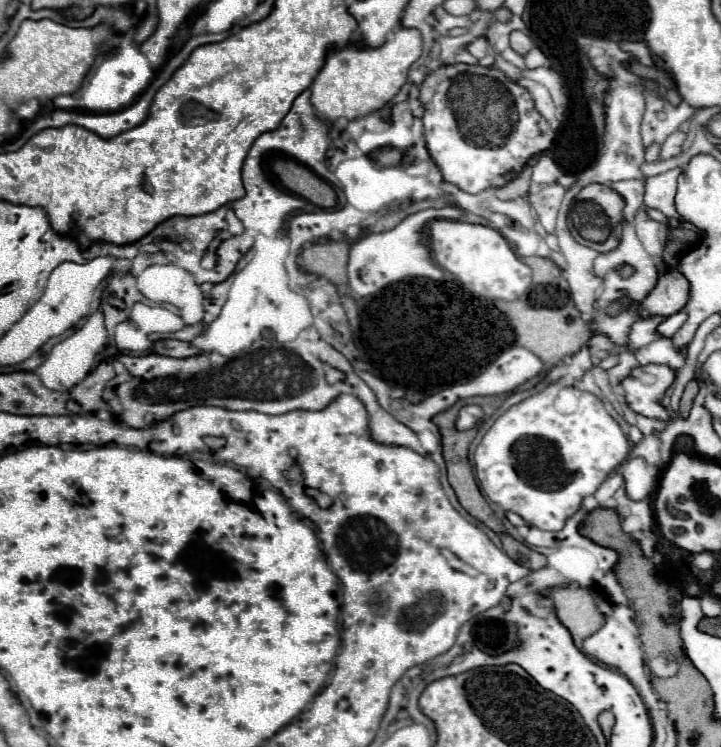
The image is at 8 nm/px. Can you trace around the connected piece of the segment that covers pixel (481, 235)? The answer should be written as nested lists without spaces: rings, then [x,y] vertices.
[[[434,220],[428,226],[428,244],[436,264],[454,274],[464,290],[480,296],[481,300],[516,300],[530,288],[530,266],[514,254],[508,240],[492,226],[462,220]]]

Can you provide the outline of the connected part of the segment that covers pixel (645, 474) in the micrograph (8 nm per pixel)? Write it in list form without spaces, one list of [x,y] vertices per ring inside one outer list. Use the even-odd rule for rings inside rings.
[[[630,458],[622,476],[630,490],[630,498],[634,500],[642,500],[654,488],[654,472],[642,458]]]

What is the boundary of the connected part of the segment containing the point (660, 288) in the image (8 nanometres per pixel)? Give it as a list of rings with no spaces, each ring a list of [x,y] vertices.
[[[668,270],[660,276],[656,288],[640,302],[640,314],[648,316],[672,316],[680,312],[690,298],[690,282],[678,270]]]

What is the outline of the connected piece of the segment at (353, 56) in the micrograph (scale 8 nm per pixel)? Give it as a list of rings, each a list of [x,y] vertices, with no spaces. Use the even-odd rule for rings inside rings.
[[[414,28],[398,30],[390,40],[386,40],[378,48],[356,48],[348,44],[338,52],[330,52],[318,76],[314,78],[312,90],[312,106],[316,108],[318,116],[336,122],[336,120],[356,120],[368,116],[380,108],[384,108],[402,88],[406,82],[408,68],[420,58],[422,52],[422,38],[420,32]]]

